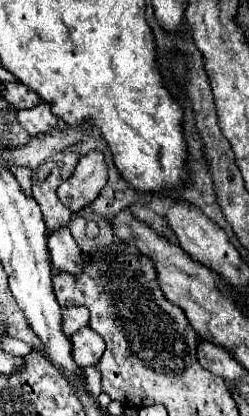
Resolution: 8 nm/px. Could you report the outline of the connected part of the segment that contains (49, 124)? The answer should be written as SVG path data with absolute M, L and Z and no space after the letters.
M40 101L36 107L26 109L26 111L18 111L18 121L24 125L24 129L28 131L30 137L42 135L42 133L50 133L56 127L56 117L50 111L50 105Z

